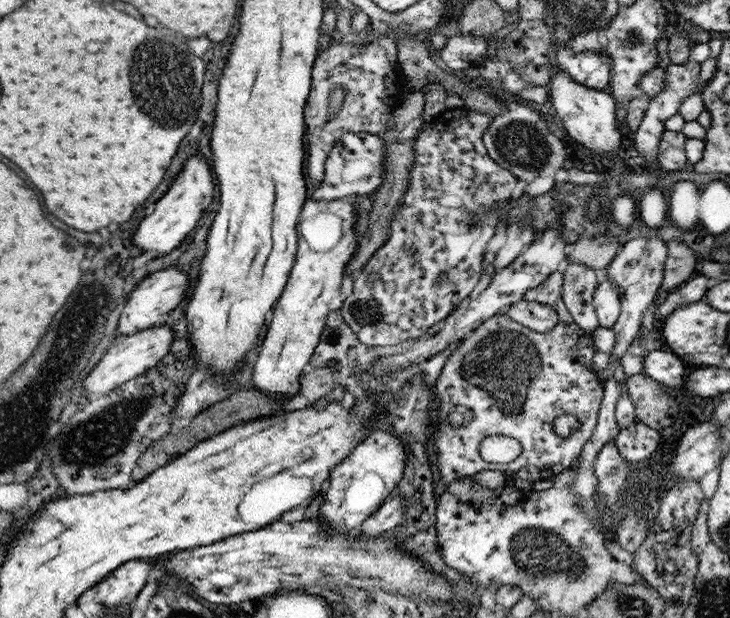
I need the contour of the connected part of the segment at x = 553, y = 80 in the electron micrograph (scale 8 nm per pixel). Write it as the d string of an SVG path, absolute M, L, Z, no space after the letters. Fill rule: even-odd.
M554 57L547 62L551 77L546 84L548 101L552 102L556 114L561 118L568 134L598 154L602 152L616 152L620 148L622 132L617 127L616 103L613 96L604 90L596 90L584 84L578 84L567 72L564 72Z

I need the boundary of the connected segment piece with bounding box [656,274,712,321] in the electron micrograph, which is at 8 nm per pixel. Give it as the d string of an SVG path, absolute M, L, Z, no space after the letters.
M702 274L692 277L673 292L667 293L666 300L659 305L656 316L661 321L674 310L678 310L678 306L703 301L711 284L709 278Z

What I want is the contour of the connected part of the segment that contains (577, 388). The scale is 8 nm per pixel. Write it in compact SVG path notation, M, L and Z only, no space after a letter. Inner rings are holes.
M555 271L541 285L528 290L522 299L546 304L556 310L558 322L552 330L545 333L531 331L499 312L478 325L463 340L456 342L455 350L448 357L434 384L439 406L435 415L434 464L446 487L454 480L473 476L483 470L499 470L514 478L533 482L550 479L572 466L590 440L599 419L604 394L603 381L598 378L592 361L597 351L592 331L580 328L564 305L563 279L563 274ZM452 411L464 416L464 422L460 426L452 426L448 422L447 416ZM561 414L571 414L578 418L581 425L576 434L562 438L554 432L553 420ZM492 435L515 438L522 447L518 458L503 465L488 464L481 457L479 446L482 440Z

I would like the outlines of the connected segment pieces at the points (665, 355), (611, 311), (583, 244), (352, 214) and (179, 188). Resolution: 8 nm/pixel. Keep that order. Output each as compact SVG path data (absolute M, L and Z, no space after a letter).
M662 347L643 356L642 369L647 376L677 390L684 383L684 362L670 349Z
M607 277L598 283L594 292L594 313L596 313L600 328L612 328L620 312L618 287L612 279Z
M590 236L579 239L572 254L568 254L566 258L569 263L584 264L592 270L606 269L622 246L614 236Z
M311 198L302 208L301 220L297 225L300 244L296 263L285 284L284 294L278 298L268 318L263 343L252 371L253 386L269 398L288 403L301 388L302 368L309 364L324 334L330 304L342 292L346 264L356 252L356 246L360 245L360 239L354 232L358 212L354 201L353 198L331 201Z
M202 153L190 155L182 170L178 173L176 182L172 182L168 192L154 204L154 212L148 214L140 222L136 236L134 236L134 242L140 250L144 250L144 254L156 252L158 258L168 255L196 228L198 220L202 218L204 210L210 206L210 202L214 198L214 194L212 194L212 174L210 174L206 159Z

